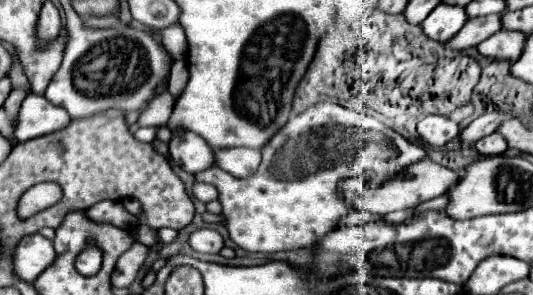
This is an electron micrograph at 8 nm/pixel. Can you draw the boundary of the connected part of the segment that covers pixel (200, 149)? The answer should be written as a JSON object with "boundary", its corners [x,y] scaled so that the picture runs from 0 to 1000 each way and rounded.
{"boundary":[[[323,447],[315,502],[323,549],[356,590],[402,556],[398,502],[390,502],[390,488],[364,447]]]}

